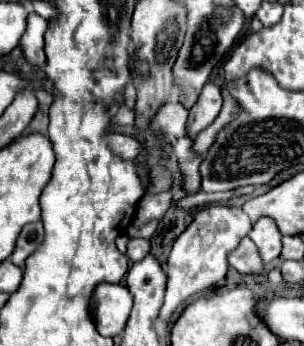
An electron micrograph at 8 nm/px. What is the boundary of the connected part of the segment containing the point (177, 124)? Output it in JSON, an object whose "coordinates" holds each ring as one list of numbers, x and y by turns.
{"coordinates":[[168,102,156,114,152,128,160,128,166,132,166,136,178,138,186,136,186,120,188,120,188,110,180,102]]}

